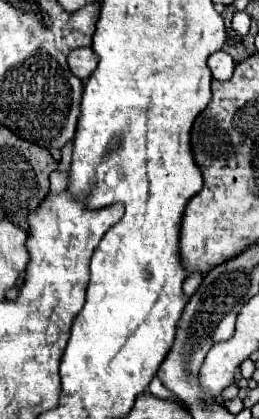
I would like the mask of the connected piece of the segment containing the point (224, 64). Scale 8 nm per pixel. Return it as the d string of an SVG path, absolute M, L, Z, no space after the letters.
M220 50L220 52L214 52L210 58L208 58L208 68L212 70L214 78L216 80L230 80L232 78L232 72L234 72L234 60L228 52Z

